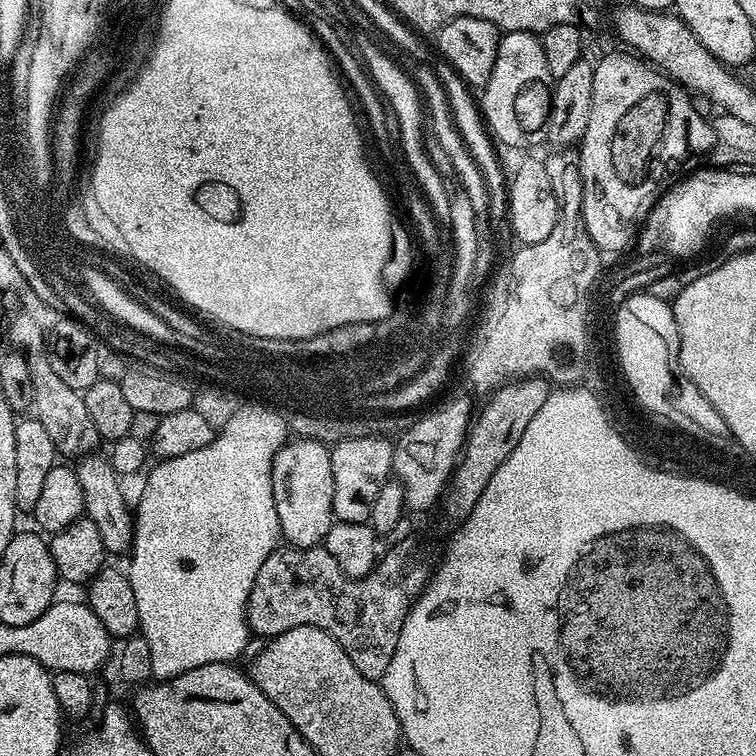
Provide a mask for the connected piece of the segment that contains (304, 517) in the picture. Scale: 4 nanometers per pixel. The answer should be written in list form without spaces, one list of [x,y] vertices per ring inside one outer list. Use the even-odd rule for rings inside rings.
[[[309,438],[289,439],[272,463],[272,493],[280,523],[280,535],[291,547],[314,548],[323,545],[334,517],[334,472],[330,466],[329,445]]]

